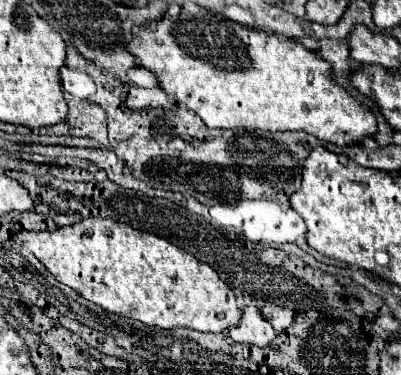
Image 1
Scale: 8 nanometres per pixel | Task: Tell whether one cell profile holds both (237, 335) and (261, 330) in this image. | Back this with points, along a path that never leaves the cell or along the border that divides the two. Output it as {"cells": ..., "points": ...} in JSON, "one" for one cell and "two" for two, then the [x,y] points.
{"cells":"one","points":[[260,329]]}

